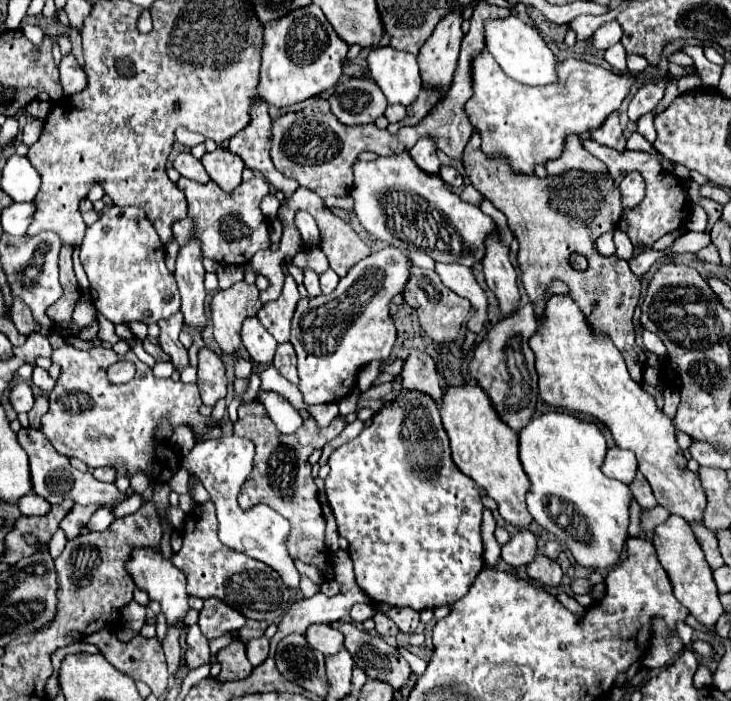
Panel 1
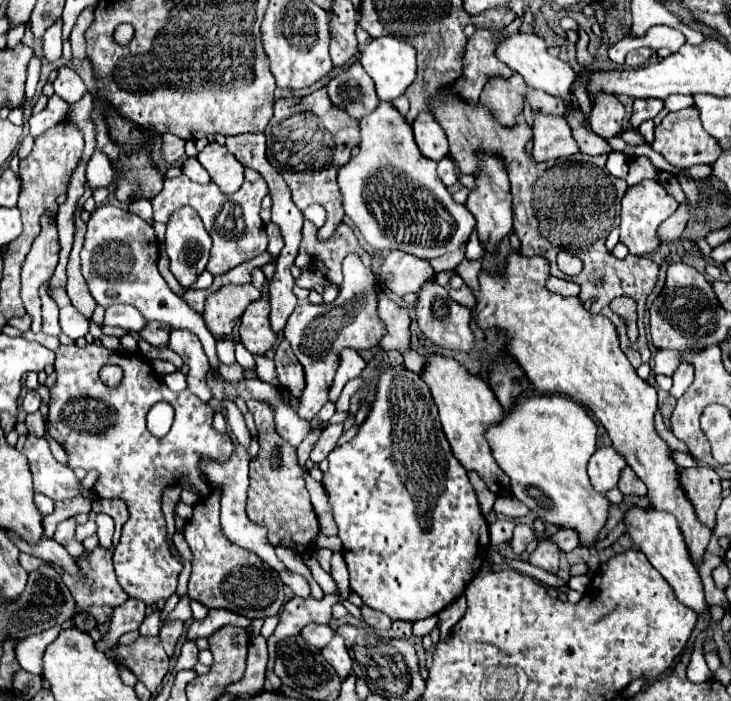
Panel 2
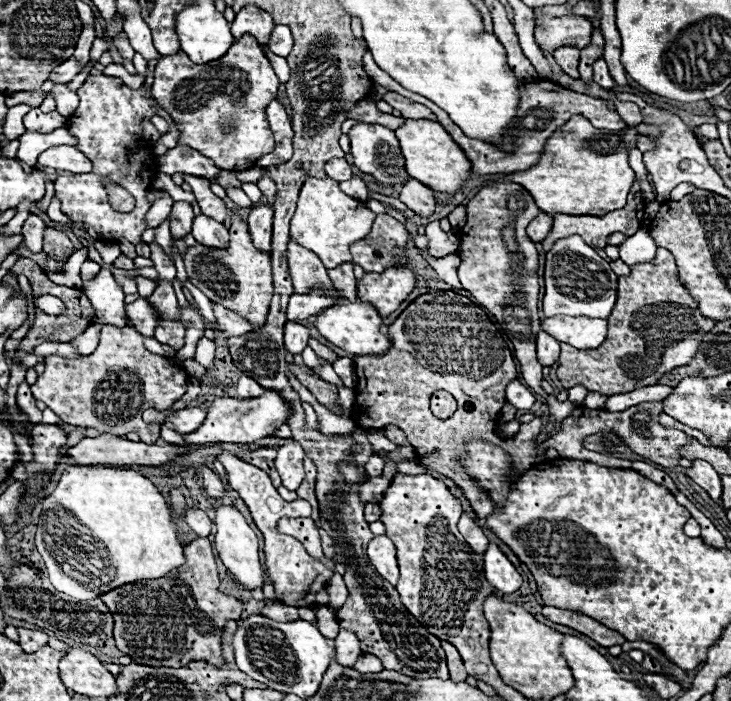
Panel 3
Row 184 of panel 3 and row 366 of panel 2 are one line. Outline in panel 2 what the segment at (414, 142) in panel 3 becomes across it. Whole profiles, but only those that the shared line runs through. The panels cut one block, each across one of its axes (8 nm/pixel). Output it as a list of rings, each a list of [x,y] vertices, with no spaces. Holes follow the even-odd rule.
[[[432,354],[428,358],[426,370],[424,370],[424,382],[428,384],[432,398],[440,412],[440,422],[444,428],[444,434],[452,446],[454,456],[466,470],[478,472],[478,476],[486,482],[486,486],[496,496],[512,496],[510,492],[510,478],[504,474],[504,470],[498,466],[496,458],[492,456],[492,448],[488,440],[484,438],[486,430],[494,424],[500,424],[504,418],[504,410],[498,404],[494,392],[490,386],[480,380],[478,376],[472,376],[462,364],[458,364],[452,358],[444,358],[440,354]]]

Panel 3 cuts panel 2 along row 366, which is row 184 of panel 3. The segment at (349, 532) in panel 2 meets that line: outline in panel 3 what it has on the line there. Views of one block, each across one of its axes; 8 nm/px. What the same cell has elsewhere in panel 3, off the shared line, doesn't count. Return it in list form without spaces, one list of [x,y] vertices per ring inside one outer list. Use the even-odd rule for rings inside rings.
[[[362,122],[362,124],[354,126],[348,132],[348,136],[350,136],[350,144],[352,144],[354,164],[362,172],[374,176],[378,182],[388,184],[388,186],[392,186],[392,184],[404,186],[408,180],[412,180],[410,174],[406,172],[406,160],[404,160],[404,156],[400,152],[400,144],[398,144],[398,138],[396,138],[394,130],[388,130],[388,128],[380,126],[380,124],[364,124]]]

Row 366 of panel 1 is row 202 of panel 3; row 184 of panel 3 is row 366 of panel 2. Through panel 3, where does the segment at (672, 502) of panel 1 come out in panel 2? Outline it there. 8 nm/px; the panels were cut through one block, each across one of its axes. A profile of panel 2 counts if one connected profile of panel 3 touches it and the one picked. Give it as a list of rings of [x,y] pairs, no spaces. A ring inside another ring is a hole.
[[[510,254],[504,274],[480,272],[480,290],[474,292],[478,306],[472,316],[480,328],[504,330],[506,340],[510,338],[508,352],[514,354],[538,392],[568,396],[586,406],[604,424],[612,446],[646,484],[654,510],[664,510],[678,518],[690,556],[700,564],[712,530],[698,520],[694,506],[680,486],[680,470],[672,458],[672,450],[654,428],[658,410],[656,388],[636,374],[620,350],[614,324],[602,314],[588,312],[576,296],[564,298],[548,292],[548,276],[550,264],[546,258]]]

